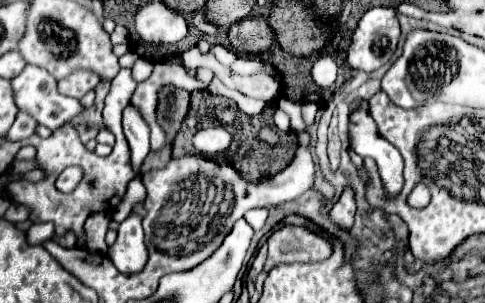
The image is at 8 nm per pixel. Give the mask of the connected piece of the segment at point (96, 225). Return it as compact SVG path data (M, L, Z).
M100 212L100 214L88 216L88 220L84 222L86 248L88 248L90 252L106 252L106 250L108 250L104 238L106 238L110 220L112 220L112 218L110 218L108 212Z

